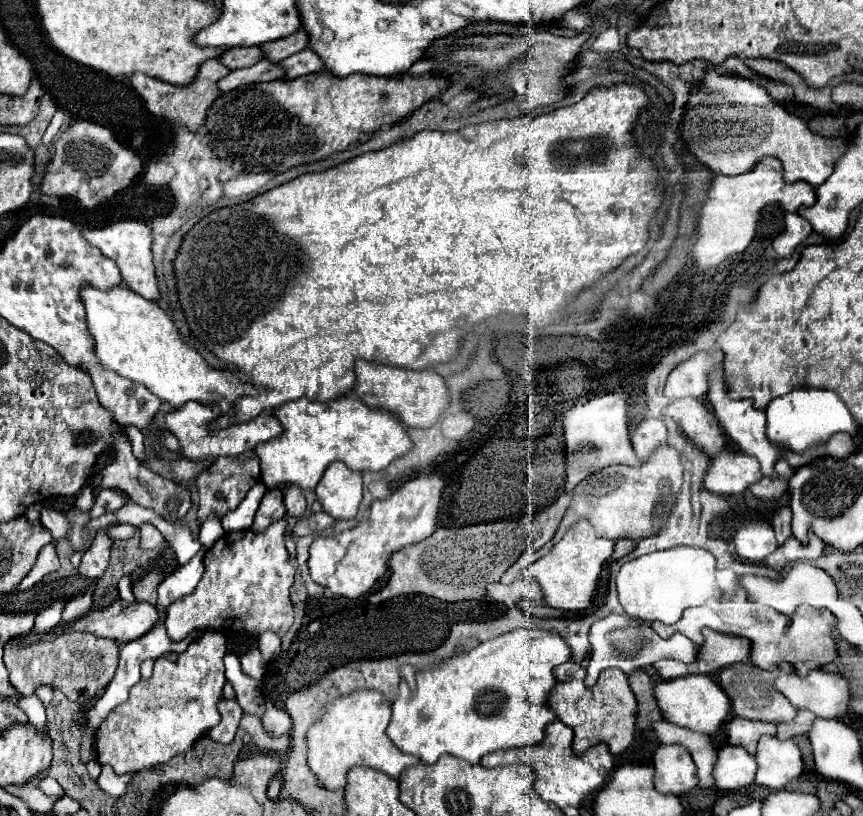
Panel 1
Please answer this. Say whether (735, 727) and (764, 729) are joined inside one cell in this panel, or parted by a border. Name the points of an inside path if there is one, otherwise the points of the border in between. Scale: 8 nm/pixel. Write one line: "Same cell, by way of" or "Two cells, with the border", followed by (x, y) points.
Same cell, by way of (750, 730)

